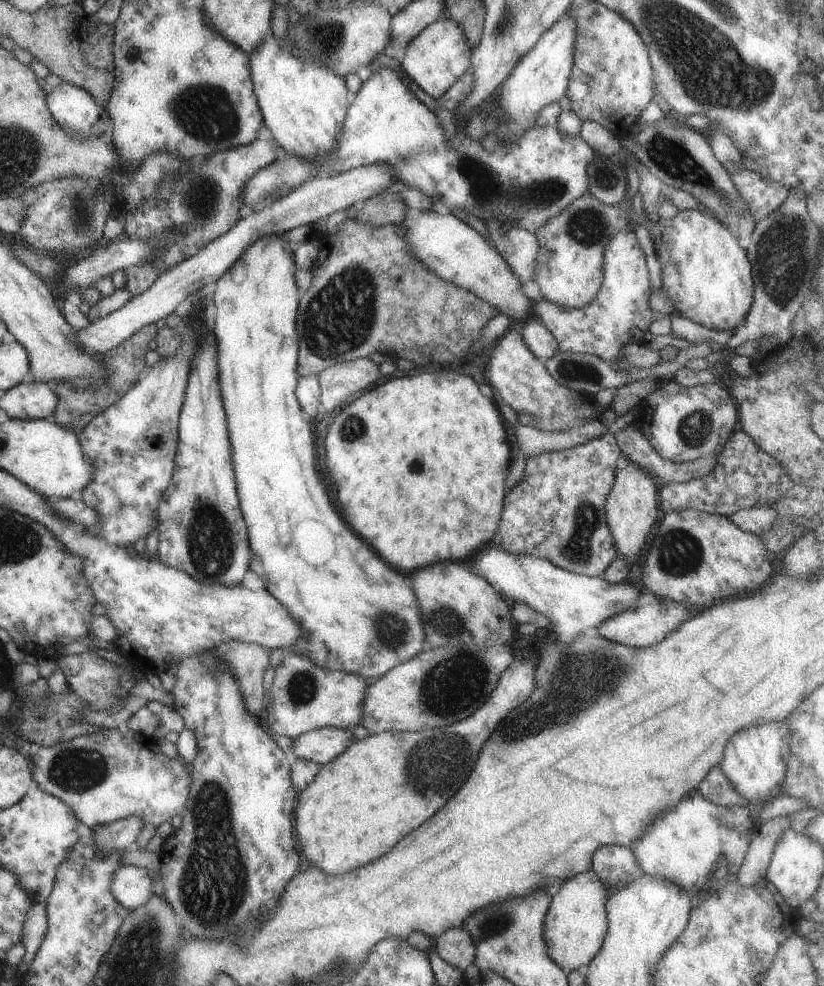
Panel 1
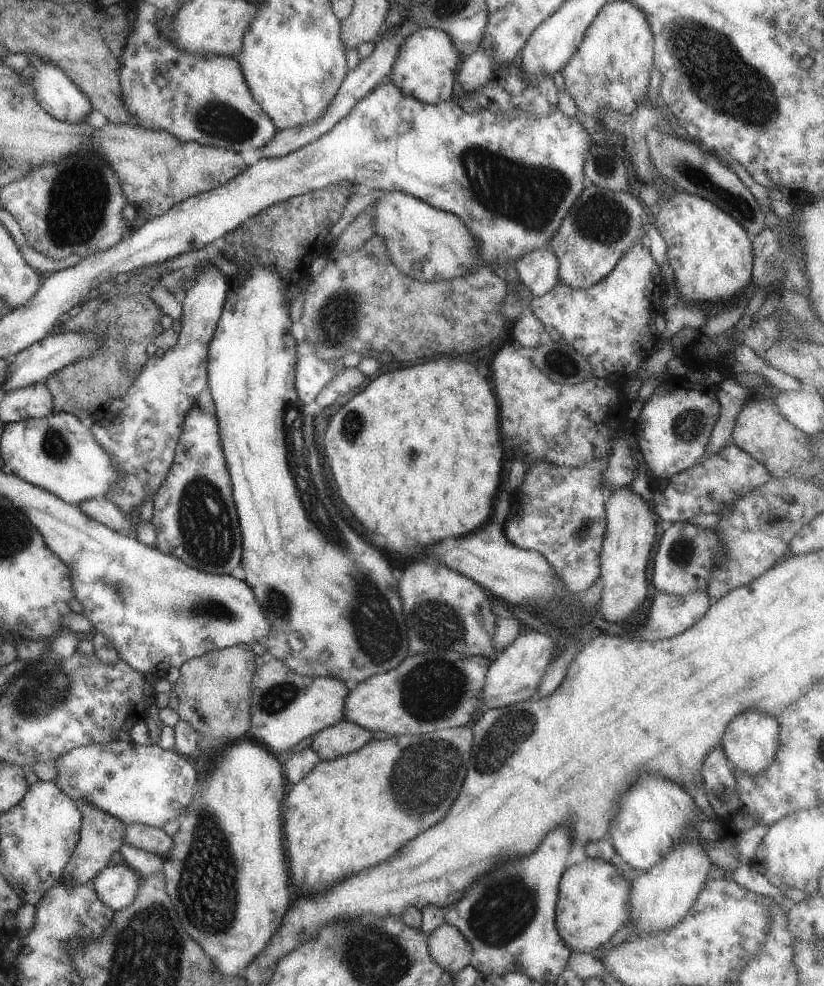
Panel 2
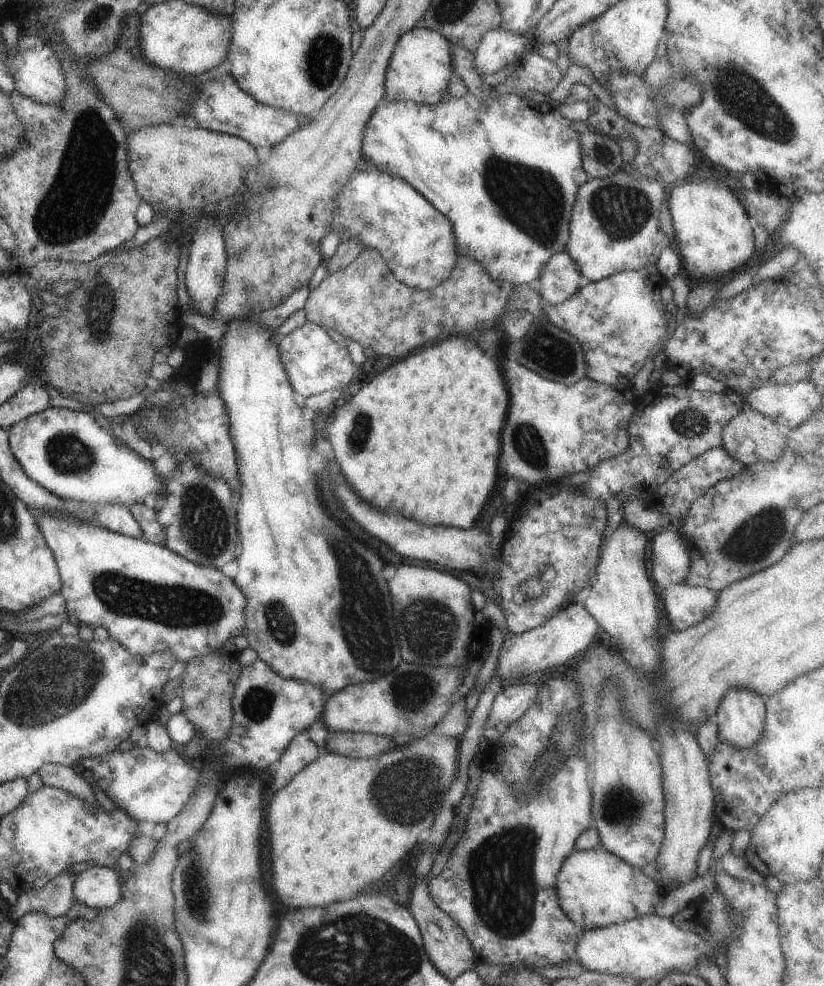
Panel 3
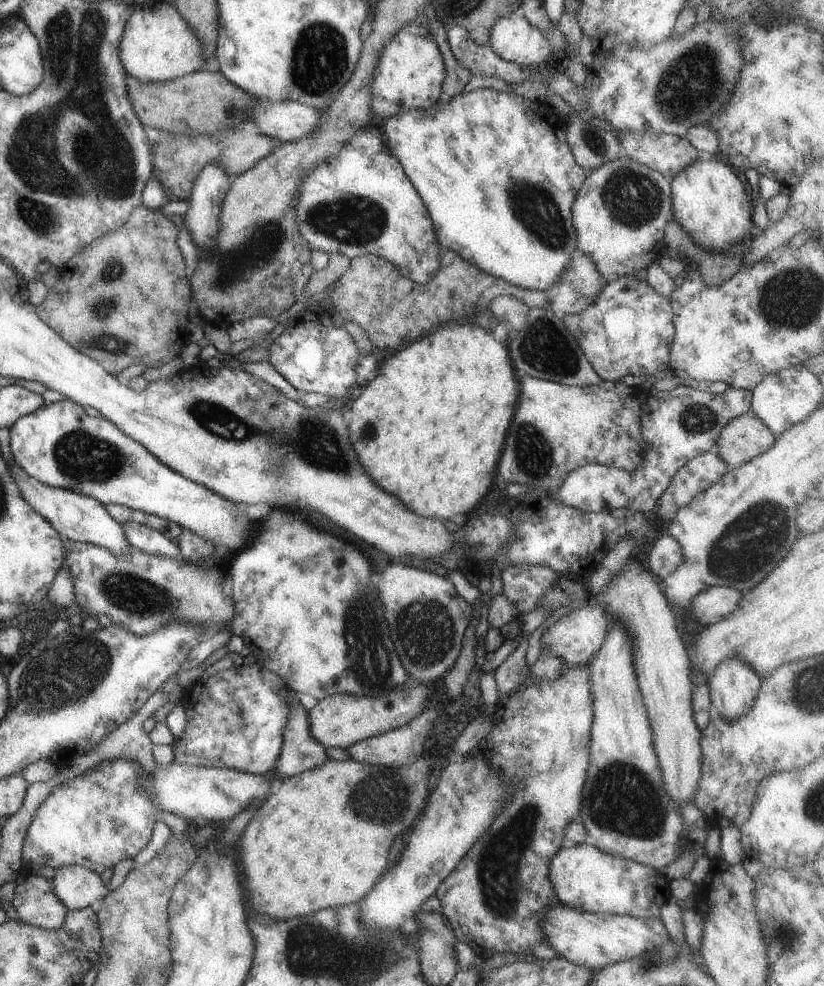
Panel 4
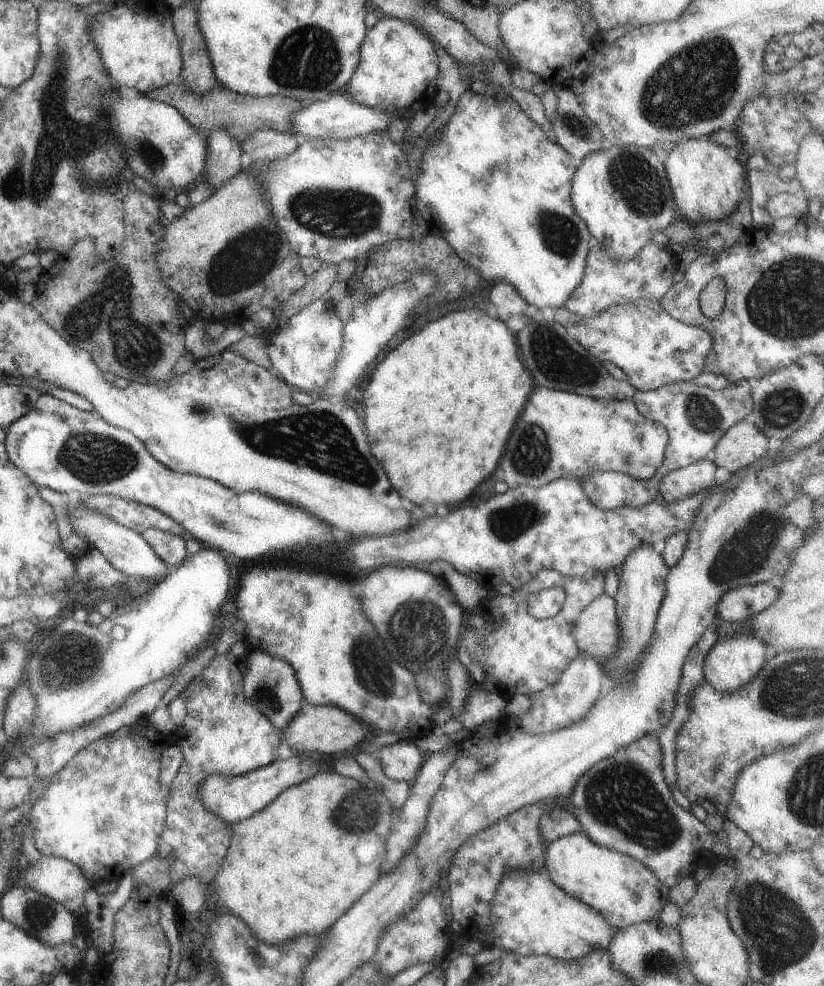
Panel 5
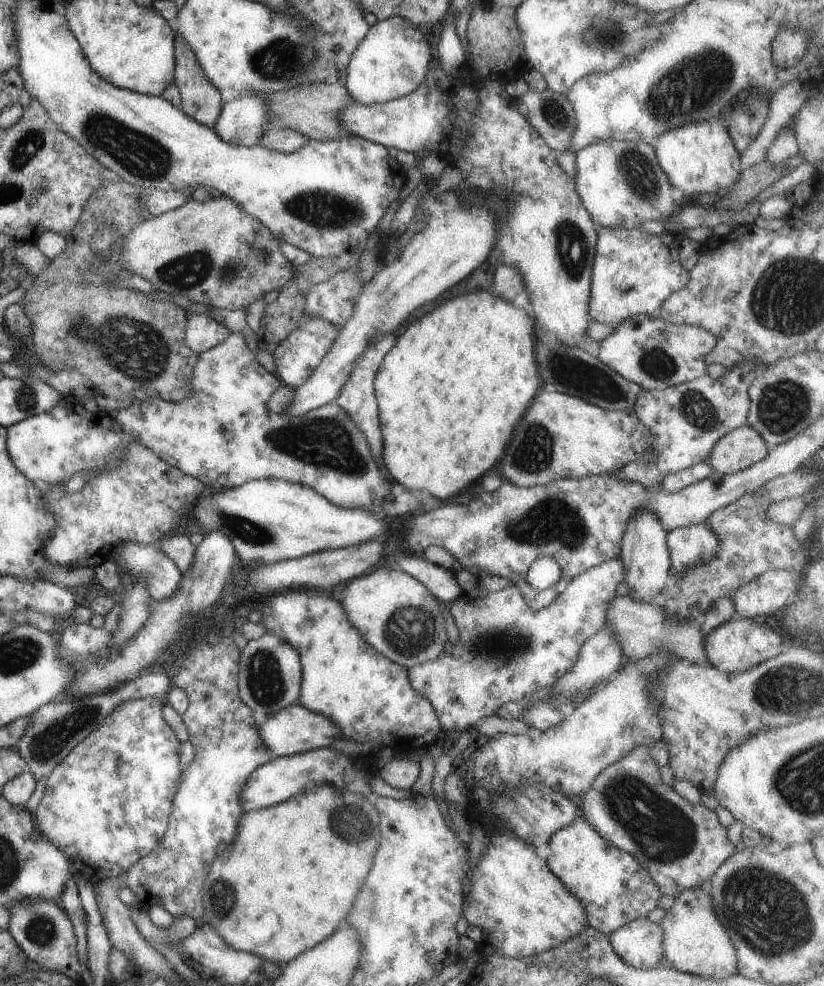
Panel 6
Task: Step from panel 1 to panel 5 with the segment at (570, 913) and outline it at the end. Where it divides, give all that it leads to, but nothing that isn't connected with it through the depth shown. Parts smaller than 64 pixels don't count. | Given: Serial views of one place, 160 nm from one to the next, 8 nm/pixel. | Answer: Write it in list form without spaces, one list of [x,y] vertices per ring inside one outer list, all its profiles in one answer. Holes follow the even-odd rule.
[[[581,830],[548,844],[544,868],[555,886],[596,910],[615,930],[657,918],[669,902],[668,888],[646,866],[616,850],[596,845]]]

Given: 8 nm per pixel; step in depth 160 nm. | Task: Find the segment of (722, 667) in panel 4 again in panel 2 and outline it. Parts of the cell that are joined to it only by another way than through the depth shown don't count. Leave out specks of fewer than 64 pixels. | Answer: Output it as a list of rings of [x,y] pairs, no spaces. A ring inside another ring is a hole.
[[[745,710],[727,722],[719,745],[732,768],[735,768],[737,772],[755,776],[755,774],[763,772],[763,768],[767,768],[775,760],[777,732],[779,732],[779,728],[773,717],[763,714],[759,710]]]

